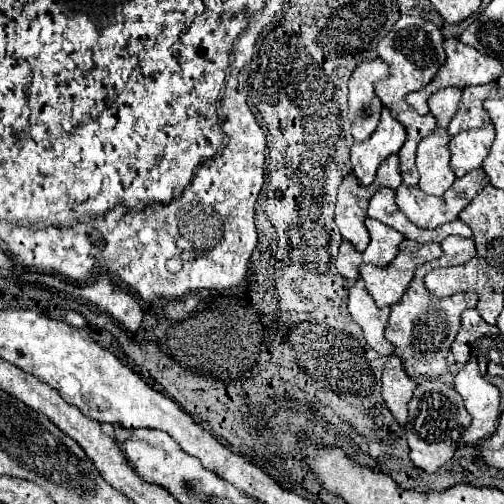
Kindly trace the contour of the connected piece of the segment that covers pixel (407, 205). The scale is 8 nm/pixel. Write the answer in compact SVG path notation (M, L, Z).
M473 169L473 171L469 171L467 175L457 177L455 183L453 183L453 185L445 191L445 195L441 195L441 197L427 195L427 193L423 193L419 187L399 185L399 187L395 189L395 193L397 193L395 203L397 203L399 211L405 213L405 217L407 217L409 221L413 221L417 227L421 227L421 229L435 229L435 227L439 227L439 225L443 225L443 223L449 223L449 221L457 219L457 215L461 213L461 209L465 209L465 205L467 205L485 185L489 185L489 179L487 179L485 171L483 171L483 169Z

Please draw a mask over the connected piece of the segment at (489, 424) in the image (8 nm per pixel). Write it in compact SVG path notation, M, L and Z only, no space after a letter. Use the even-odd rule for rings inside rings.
M469 359L465 363L465 367L457 373L455 377L455 389L457 393L465 399L465 407L469 411L469 415L473 417L471 425L465 429L463 433L463 441L465 443L479 443L485 437L491 437L495 433L497 427L497 419L499 419L499 391L495 385L491 385L483 375L479 375L479 369L475 367L475 361Z

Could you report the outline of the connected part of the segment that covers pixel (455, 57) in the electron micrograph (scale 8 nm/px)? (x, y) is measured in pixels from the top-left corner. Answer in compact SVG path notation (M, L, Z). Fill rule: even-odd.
M445 39L443 41L443 49L447 53L447 61L441 65L441 69L437 71L437 75L433 77L431 83L427 83L423 89L419 91L413 91L405 97L405 101L421 115L427 115L429 113L429 107L427 107L427 99L437 91L437 89L443 89L443 87L467 87L467 85L485 85L485 83L491 83L491 81L497 81L501 75L503 75L503 67L497 59L489 57L489 55L483 55L479 53L477 49L469 47L469 45L463 45L459 39Z

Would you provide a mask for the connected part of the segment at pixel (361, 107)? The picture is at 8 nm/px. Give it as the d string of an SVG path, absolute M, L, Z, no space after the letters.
M373 59L357 65L349 79L349 119L355 141L369 139L379 123L383 105L373 93L373 83L387 75L389 67L381 59Z

